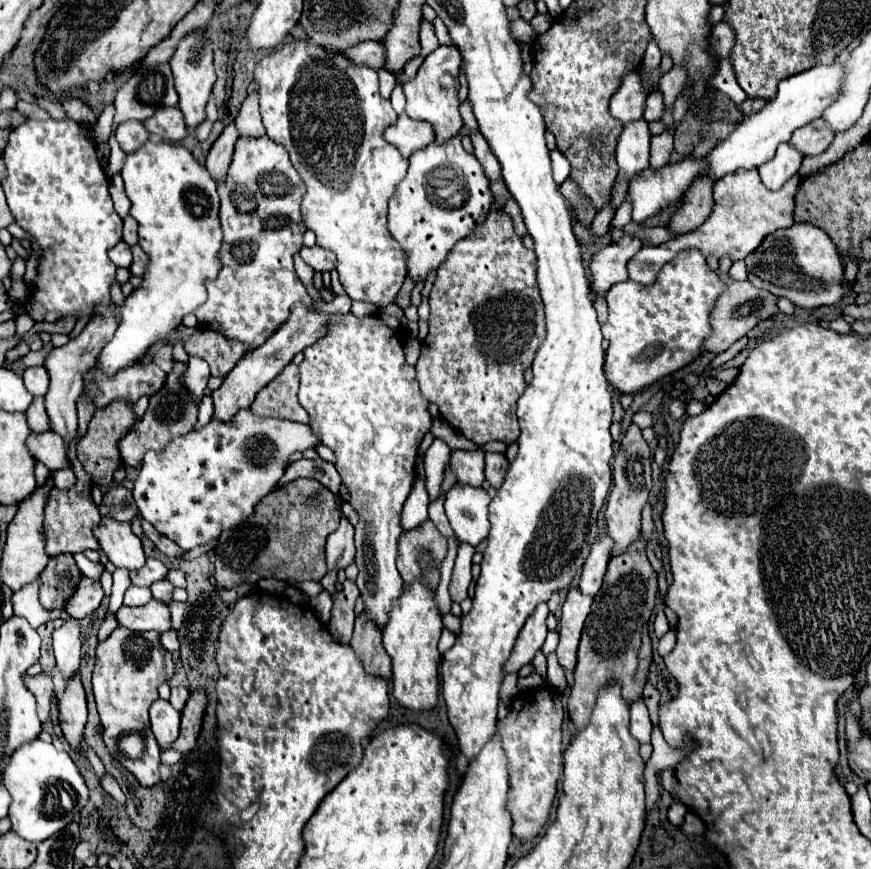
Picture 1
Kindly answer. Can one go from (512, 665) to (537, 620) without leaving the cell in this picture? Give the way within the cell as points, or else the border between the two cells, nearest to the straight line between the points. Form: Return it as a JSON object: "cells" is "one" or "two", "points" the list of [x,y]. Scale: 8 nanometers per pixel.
{"cells":"one","points":[[536,645]]}

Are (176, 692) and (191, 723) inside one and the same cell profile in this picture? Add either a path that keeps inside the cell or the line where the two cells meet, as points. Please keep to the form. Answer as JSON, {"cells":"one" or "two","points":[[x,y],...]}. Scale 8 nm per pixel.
{"cells":"two","points":[[180,712],[183,710],[183,707],[185,706],[187,699],[189,699],[190,697],[190,691]]}

